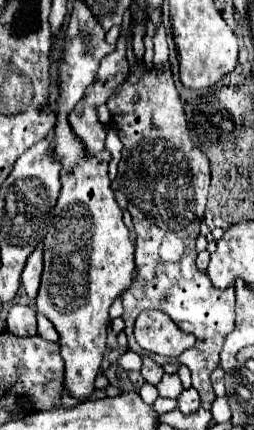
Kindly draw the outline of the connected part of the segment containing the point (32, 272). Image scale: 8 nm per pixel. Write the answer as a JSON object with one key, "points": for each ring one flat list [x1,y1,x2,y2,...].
{"points":[[37,246,37,250,33,250,33,254,27,258,27,264,25,264,25,270,23,270,23,276,21,276,23,288,25,288,29,298,37,296,41,272,43,272,43,258,41,258,41,246]]}

